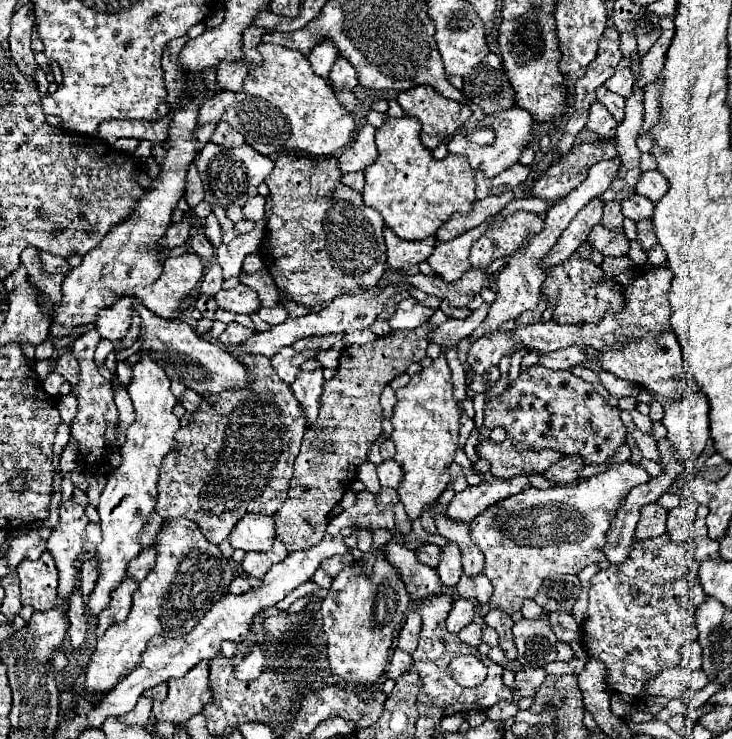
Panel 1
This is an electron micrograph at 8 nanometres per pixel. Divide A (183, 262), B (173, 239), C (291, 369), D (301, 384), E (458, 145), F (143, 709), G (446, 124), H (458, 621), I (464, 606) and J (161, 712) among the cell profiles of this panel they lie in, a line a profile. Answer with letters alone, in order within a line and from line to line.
A
B
C
D
E
F
G
H I
J

